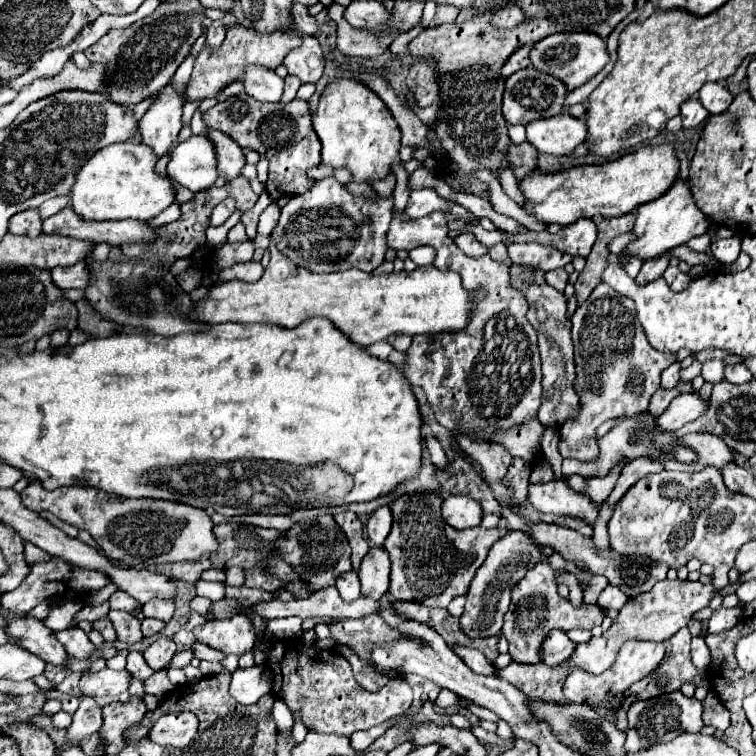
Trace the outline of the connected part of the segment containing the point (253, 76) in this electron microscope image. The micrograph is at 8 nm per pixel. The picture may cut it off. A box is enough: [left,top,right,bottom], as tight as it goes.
[242,67,284,101]

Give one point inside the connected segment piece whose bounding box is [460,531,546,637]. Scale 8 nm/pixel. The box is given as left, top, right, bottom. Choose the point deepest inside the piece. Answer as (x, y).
(511, 556)

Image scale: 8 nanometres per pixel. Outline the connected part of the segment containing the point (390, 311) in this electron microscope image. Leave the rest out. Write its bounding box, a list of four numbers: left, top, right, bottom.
[196,241,486,347]

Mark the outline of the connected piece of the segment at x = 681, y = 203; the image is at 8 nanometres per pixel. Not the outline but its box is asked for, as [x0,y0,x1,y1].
[626,177,710,261]

